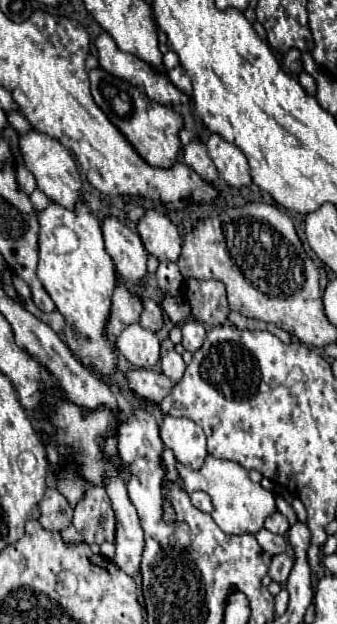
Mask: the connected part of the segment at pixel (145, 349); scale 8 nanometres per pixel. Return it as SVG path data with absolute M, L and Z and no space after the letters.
M139 323L127 325L117 337L115 347L119 353L131 361L137 369L155 367L159 361L159 339L153 331L147 331Z

